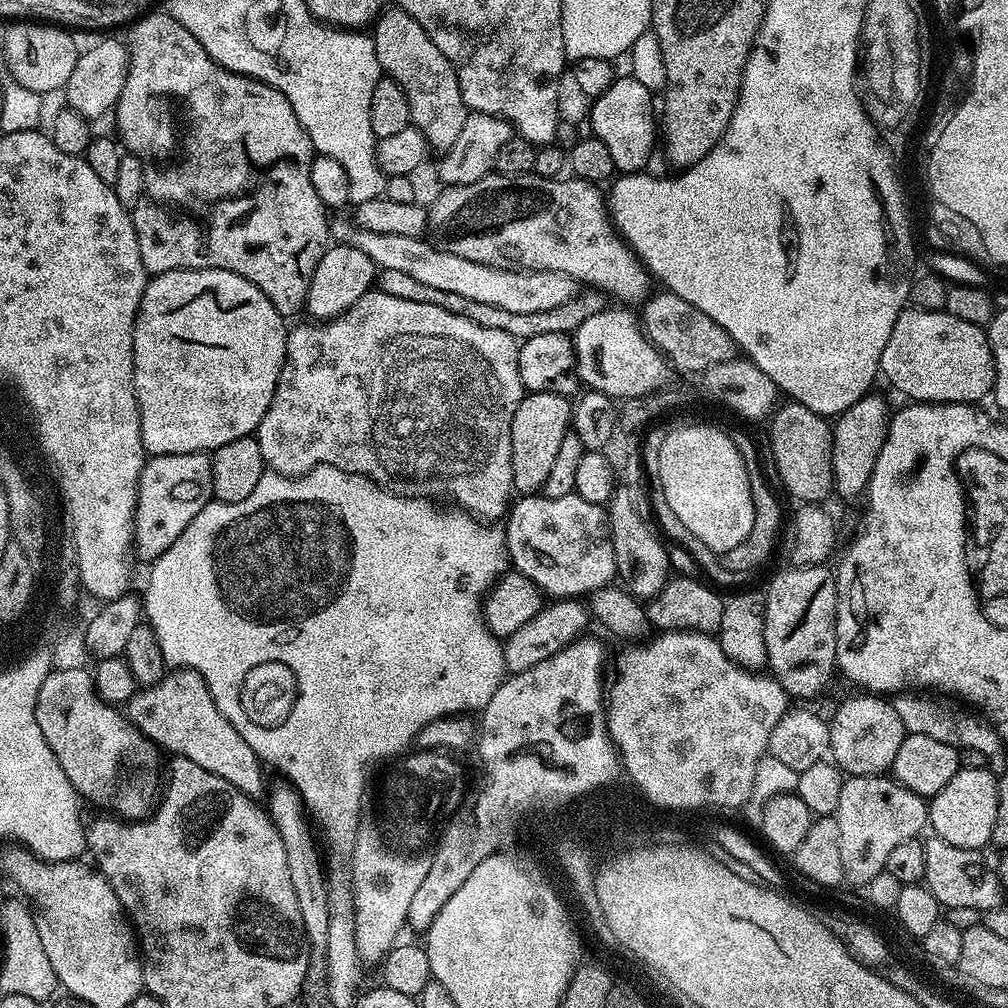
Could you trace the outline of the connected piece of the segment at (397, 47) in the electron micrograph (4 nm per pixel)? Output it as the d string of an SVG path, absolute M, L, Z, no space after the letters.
M389 7L374 21L374 39L381 73L387 79L398 82L410 102L411 127L424 135L424 141L433 153L443 154L462 131L462 125L470 115L470 109L462 102L462 90L458 86L456 71L451 62L434 46L430 34L410 14L400 8Z

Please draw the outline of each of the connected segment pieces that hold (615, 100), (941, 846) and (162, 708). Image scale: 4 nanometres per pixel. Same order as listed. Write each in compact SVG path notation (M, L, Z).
M625 74L612 83L606 94L591 101L592 135L610 150L617 173L640 174L647 169L644 167L652 156L652 147L658 144L658 116L652 113L652 98L652 90L642 86L631 74Z
M935 838L925 839L923 846L926 854L923 883L930 890L930 894L934 894L941 909L969 908L981 914L991 908L999 908L1005 903L1004 888L1000 885L1001 873L984 872L985 853L983 851L950 846L950 842Z
M181 668L169 671L158 683L141 687L135 692L132 699L127 701L126 715L144 735L150 737L165 753L190 758L190 762L198 762L198 766L202 766L202 770L206 770L210 774L218 774L218 778L226 778L226 782L238 786L238 790L242 790L248 796L259 797L259 792L261 791L261 795L266 788L264 776L260 773L262 761L254 754L249 737L241 734L239 727L233 721L232 725L220 713L220 708L216 703L218 703L217 697L210 694L204 679L190 668Z

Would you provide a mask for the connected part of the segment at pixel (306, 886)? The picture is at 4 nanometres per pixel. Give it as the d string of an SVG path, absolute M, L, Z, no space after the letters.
M287 782L271 788L272 785L266 792L266 811L282 838L282 846L286 850L286 866L290 870L290 883L294 885L294 895L298 898L298 910L302 910L304 933L310 945L308 980L323 981L326 976L326 938L330 935L330 885L326 879L326 868L322 862L320 865L320 852L312 837L313 825L306 815L303 797Z

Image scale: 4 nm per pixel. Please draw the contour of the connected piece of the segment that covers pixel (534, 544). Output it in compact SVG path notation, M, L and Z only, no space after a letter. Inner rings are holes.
M524 494L519 497L520 501L511 505L507 513L506 527L504 528L504 547L508 550L508 558L511 567L517 572L521 572L530 582L538 585L542 591L552 598L580 598L585 594L591 594L597 588L607 588L617 579L616 563L614 562L614 546L612 545L612 531L608 525L608 513L605 505L586 502L586 498L578 495L563 496L562 498L550 498L543 494Z

